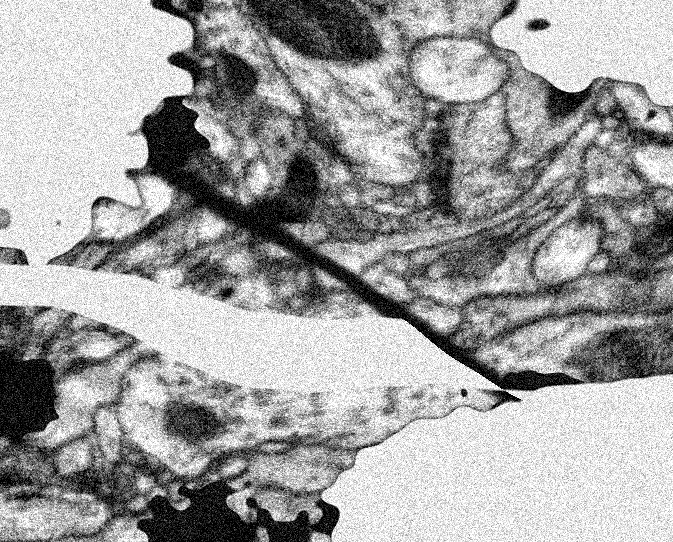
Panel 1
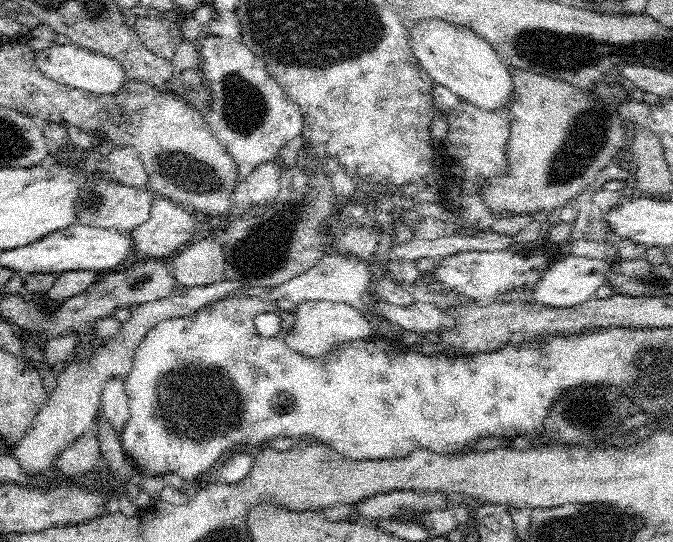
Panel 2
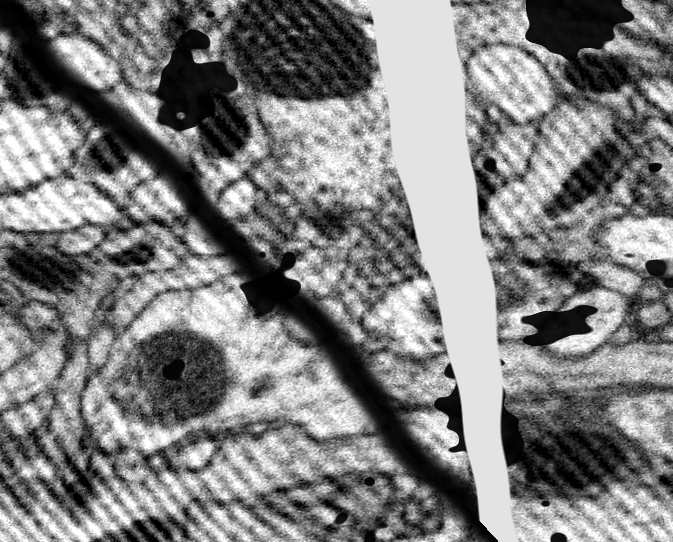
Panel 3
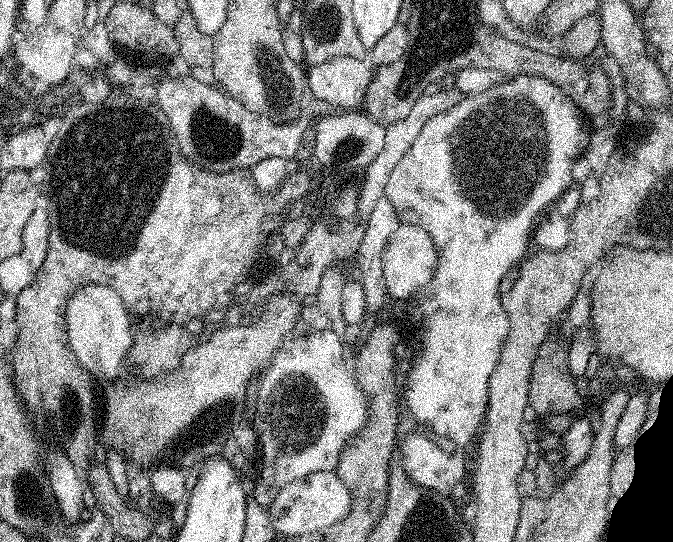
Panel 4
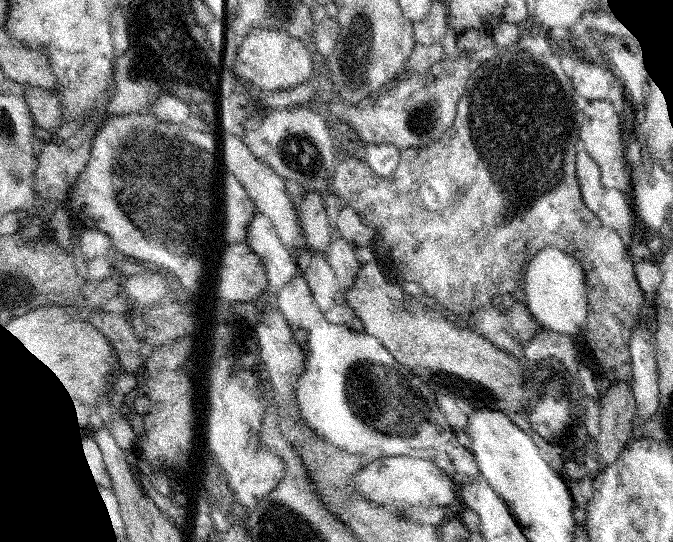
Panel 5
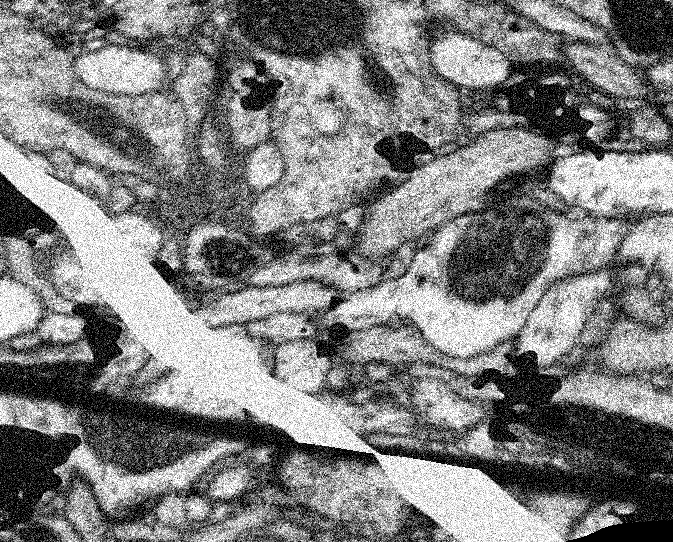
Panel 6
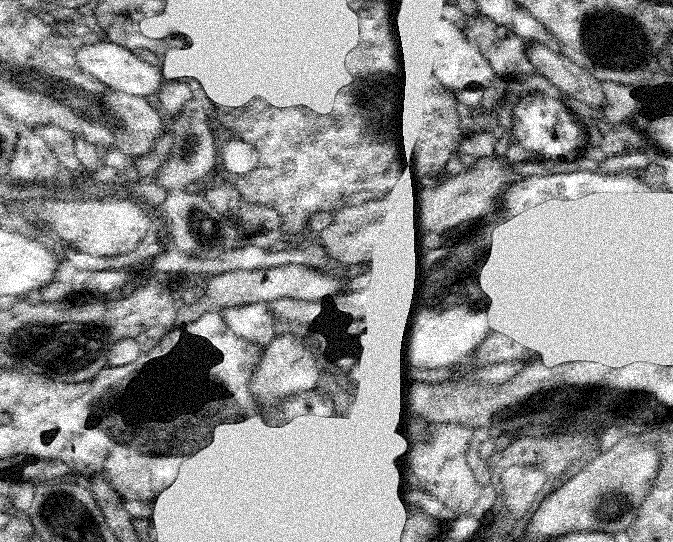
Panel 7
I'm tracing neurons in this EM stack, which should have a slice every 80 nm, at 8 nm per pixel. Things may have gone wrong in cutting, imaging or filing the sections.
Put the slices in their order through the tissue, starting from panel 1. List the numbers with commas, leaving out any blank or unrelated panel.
1, 2, 3, 4, 5, 6, 7

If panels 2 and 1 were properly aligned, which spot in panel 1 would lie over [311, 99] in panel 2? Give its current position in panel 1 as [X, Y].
[305, 89]

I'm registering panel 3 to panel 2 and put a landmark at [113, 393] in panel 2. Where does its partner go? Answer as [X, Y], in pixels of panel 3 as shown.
[98, 354]

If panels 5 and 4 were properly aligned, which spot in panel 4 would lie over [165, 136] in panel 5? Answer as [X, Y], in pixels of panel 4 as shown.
[484, 100]

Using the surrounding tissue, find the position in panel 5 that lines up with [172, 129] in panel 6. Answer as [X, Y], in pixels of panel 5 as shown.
[385, 52]

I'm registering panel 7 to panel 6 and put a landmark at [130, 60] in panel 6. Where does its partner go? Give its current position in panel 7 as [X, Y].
[118, 60]

